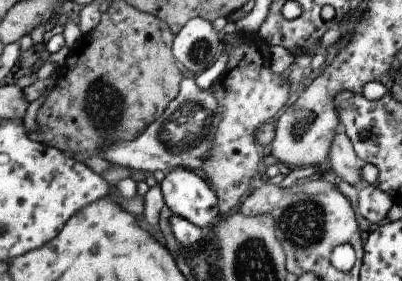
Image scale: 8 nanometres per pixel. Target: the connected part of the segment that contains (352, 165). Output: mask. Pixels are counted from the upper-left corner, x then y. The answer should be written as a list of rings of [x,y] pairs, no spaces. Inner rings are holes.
[[[342,130],[332,139],[328,161],[330,163],[326,167],[332,169],[346,182],[347,189],[360,189],[365,184],[362,177],[365,163],[358,158],[352,147],[352,141]]]

